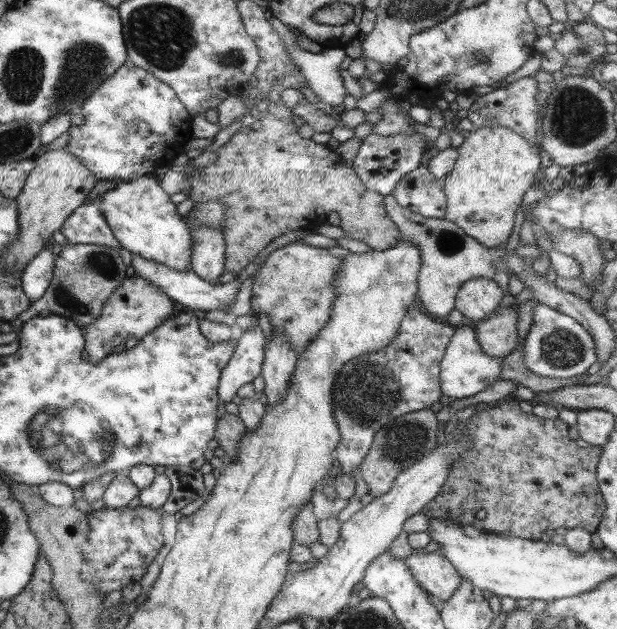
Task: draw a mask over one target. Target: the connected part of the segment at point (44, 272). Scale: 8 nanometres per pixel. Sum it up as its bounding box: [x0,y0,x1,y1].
[20,242,57,303]

